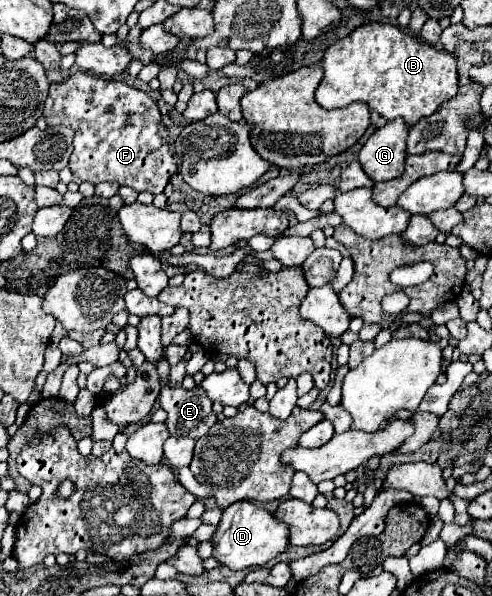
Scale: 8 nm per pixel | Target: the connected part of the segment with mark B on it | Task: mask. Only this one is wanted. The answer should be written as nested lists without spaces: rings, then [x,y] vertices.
[[[367,22],[355,28],[347,38],[337,40],[333,46],[329,46],[323,52],[321,66],[325,70],[325,76],[317,88],[317,104],[331,110],[345,108],[351,102],[365,102],[371,110],[379,112],[387,120],[405,118],[407,126],[413,126],[423,116],[431,116],[441,106],[441,102],[453,98],[459,88],[457,60],[451,54],[447,54],[445,50],[435,50],[435,46],[417,40],[397,26],[379,22]]]

